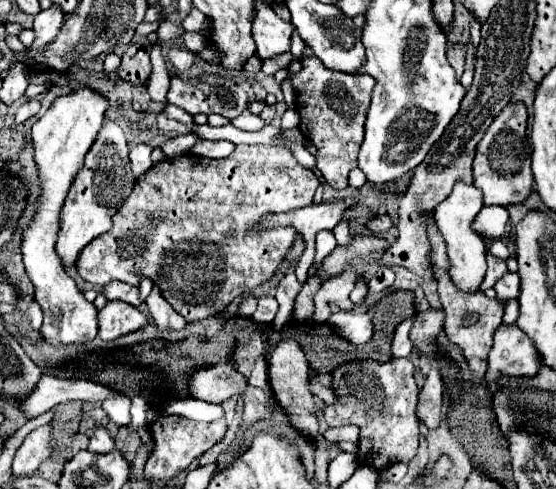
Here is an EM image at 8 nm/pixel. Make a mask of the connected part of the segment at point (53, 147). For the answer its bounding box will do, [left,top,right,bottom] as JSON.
[22,85,110,345]

